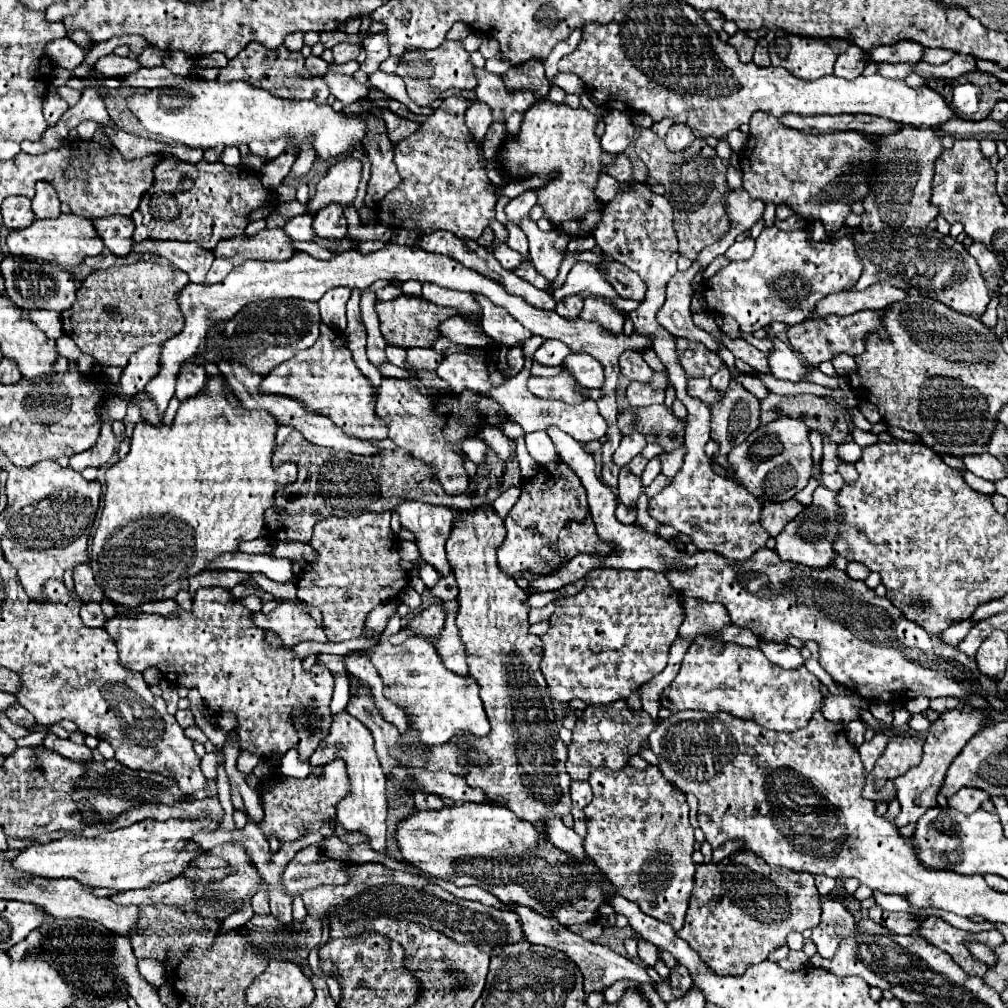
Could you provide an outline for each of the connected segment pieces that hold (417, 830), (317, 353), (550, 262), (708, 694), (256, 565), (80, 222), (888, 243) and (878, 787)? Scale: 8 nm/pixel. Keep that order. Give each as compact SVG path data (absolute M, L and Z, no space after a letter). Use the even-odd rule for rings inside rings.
M475 802L443 806L439 810L415 808L407 818L399 820L397 844L405 862L413 864L425 876L447 880L455 886L469 886L469 876L461 876L461 872L457 872L461 860L469 860L473 856L481 856L481 860L485 860L485 856L505 856L507 852L525 856L525 852L537 852L537 848L549 846L547 840L541 840L533 824L513 816L509 808Z
M333 332L331 336L319 336L317 342L305 352L297 352L295 358L279 364L263 376L261 392L265 394L285 394L301 400L307 408L313 408L321 416L327 416L337 428L351 436L387 438L385 424L375 416L375 394L369 380L355 366L349 348L343 346L345 336L341 332Z
M527 216L521 220L519 228L527 234L529 254L535 270L543 274L549 282L555 282L559 276L559 266L563 262L565 248L569 244L569 236L561 236L561 232L541 232L537 224Z
M697 636L691 642L677 678L661 694L661 706L671 712L705 710L715 714L723 710L779 732L805 728L811 716L821 710L823 700L821 682L805 666L785 670L769 662L761 650L741 648L739 644L721 642L711 636Z
M235 552L233 556L225 556L225 560L217 560L217 564L211 564L213 570L239 570L247 574L263 574L279 584L285 584L291 580L293 572L293 560L291 558L277 558L273 554L245 554Z
M61 214L57 220L35 220L25 230L13 230L7 236L9 252L15 258L29 258L29 260L45 260L49 264L71 268L83 262L85 256L101 254L103 240L97 236L91 220L75 214Z
M899 228L897 232L863 232L849 234L857 248L857 256L863 264L861 278L853 284L853 290L865 290L875 282L887 282L907 292L917 292L945 306L981 318L989 304L989 290L981 278L981 270L967 248L951 236L943 236L931 228Z
M917 734L891 736L885 752L881 754L873 772L869 772L865 780L863 796L873 802L889 802L891 798L895 798L893 780L921 762L921 748L923 738Z

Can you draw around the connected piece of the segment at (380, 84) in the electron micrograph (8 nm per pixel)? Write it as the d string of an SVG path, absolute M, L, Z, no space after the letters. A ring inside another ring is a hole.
M375 72L375 74L369 74L369 80L375 88L379 88L381 92L385 92L387 96L403 102L409 110L417 112L417 114L431 115L435 112L431 107L420 107L413 104L409 98L407 98L407 92L405 92L405 82L397 76L397 74L385 74L385 72Z

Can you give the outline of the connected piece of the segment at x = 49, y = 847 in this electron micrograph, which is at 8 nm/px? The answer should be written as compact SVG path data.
M141 820L127 828L109 830L99 838L63 836L47 844L31 844L11 860L11 866L45 878L73 878L87 888L111 888L117 892L145 888L151 882L167 882L179 876L195 858L195 852L187 852L185 844L199 828L215 830L215 822L183 822L183 820Z

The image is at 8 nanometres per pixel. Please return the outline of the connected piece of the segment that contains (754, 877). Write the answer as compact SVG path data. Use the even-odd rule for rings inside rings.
M735 852L733 856L725 858L721 864L709 864L709 866L697 868L695 888L693 888L693 896L689 900L685 924L677 932L677 936L687 940L691 944L691 948L699 952L701 960L705 960L717 974L743 976L745 968L763 962L771 950L783 946L789 932L803 932L805 928L815 928L819 924L819 916L821 916L821 896L813 882L813 874L793 872L789 868L777 868L777 872L773 872L759 856L753 856L749 852ZM717 868L719 868L721 878L725 876L725 880L721 880L721 884L725 882L725 886L721 886L721 892L703 892L703 890L715 888ZM729 876L733 876L733 886L731 886L731 882L727 882ZM735 878L741 878L741 886L735 884Z

